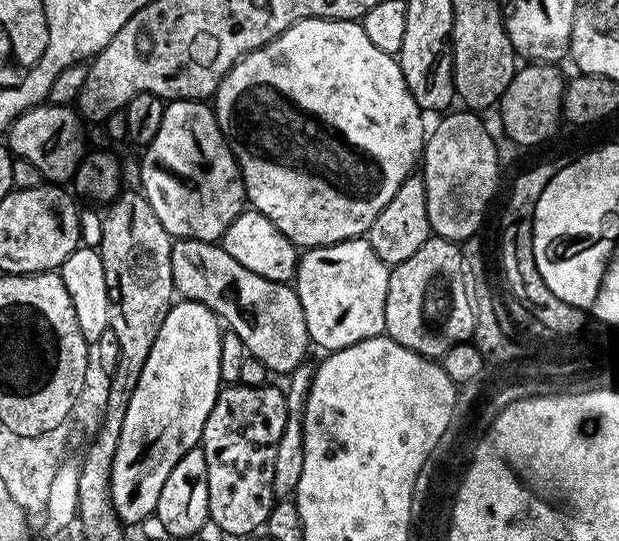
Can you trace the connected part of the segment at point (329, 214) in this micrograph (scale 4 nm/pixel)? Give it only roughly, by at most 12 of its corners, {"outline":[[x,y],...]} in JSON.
{"outline":[[301,19],[215,96],[248,206],[364,236],[427,138],[360,22]]}

